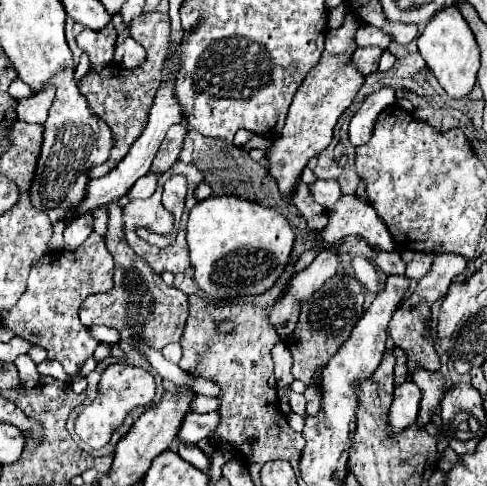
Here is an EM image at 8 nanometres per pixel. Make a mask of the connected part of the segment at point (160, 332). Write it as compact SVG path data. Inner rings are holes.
M117 201L108 204L108 231L106 231L106 247L110 249L114 261L116 261L116 271L114 271L114 287L106 293L98 293L94 297L88 297L82 307L80 307L80 321L88 321L90 325L106 325L112 327L120 333L120 341L118 345L124 351L124 357L106 357L106 359L98 363L98 367L86 377L88 379L88 397L83 403L89 405L92 399L96 397L96 387L100 381L100 375L104 368L104 363L109 365L114 363L132 363L138 365L142 369L146 369L148 373L152 373L152 377L156 379L156 403L162 399L162 395L166 393L162 387L162 377L156 373L156 369L148 363L148 359L140 353L138 345L144 343L152 349L162 349L168 343L180 341L186 317L188 317L188 297L178 291L176 287L168 287L162 277L158 273L154 273L154 269L144 261L138 259L138 255L132 251L132 247L128 245L126 239L122 241L122 212L123 208L118 205ZM142 301L152 301L150 303L142 303Z

